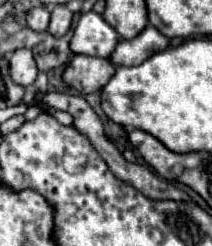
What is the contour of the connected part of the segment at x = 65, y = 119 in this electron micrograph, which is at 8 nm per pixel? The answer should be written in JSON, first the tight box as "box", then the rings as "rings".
{"box":[37,101,73,126],"rings":[[[39,101],[37,103],[40,107],[47,110],[51,115],[53,115],[59,121],[59,123],[61,123],[62,125],[65,125],[65,126],[71,125],[73,118],[69,113],[55,110],[54,108],[48,106],[47,104],[45,104],[41,101]]]}

